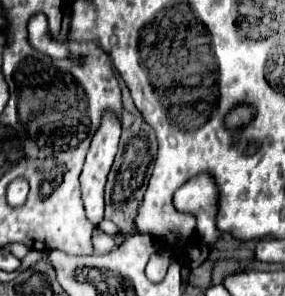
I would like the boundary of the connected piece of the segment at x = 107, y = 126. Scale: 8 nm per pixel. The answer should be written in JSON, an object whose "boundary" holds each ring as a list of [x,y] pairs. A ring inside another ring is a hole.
{"boundary":[[[105,112],[99,130],[95,132],[85,160],[85,168],[81,172],[81,190],[83,202],[87,210],[87,218],[93,224],[103,220],[105,202],[103,190],[107,182],[107,166],[113,164],[121,136],[121,122],[115,112]]]}

